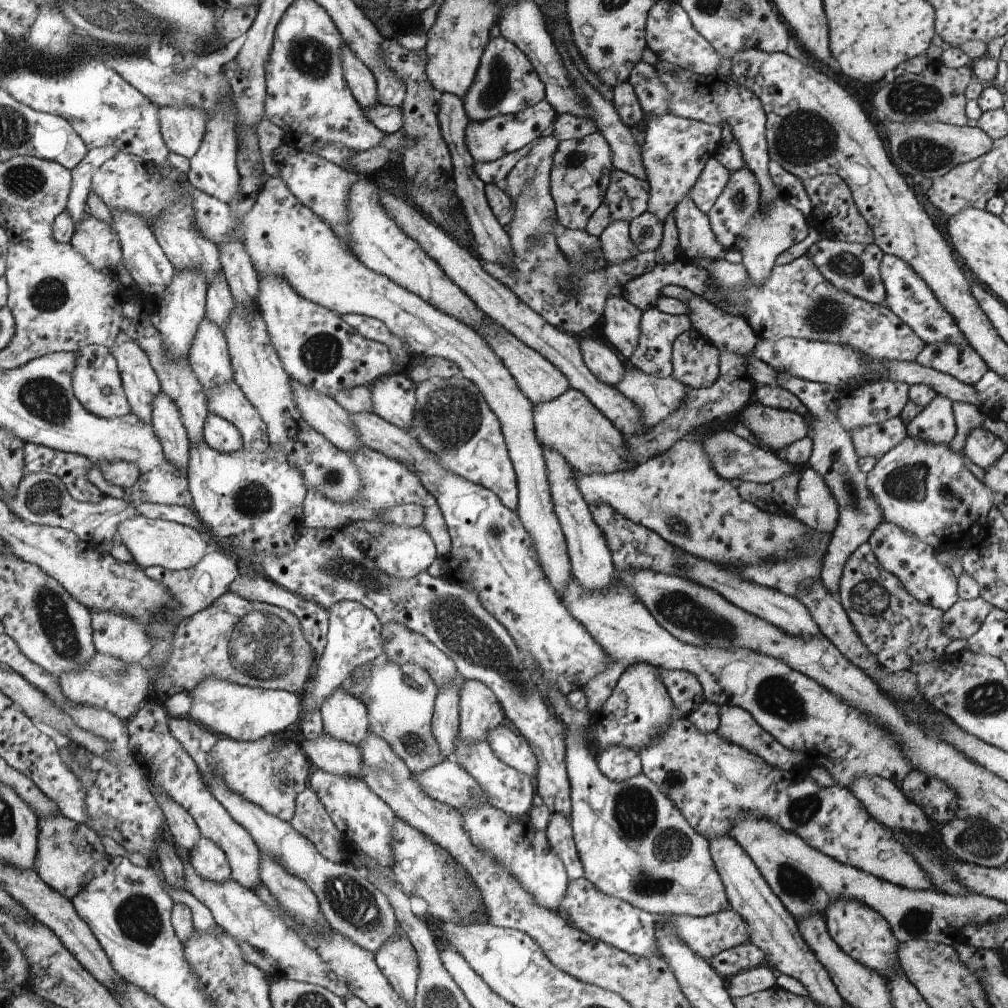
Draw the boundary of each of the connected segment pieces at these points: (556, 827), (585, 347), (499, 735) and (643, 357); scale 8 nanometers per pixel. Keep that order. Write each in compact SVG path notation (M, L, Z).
M554 813L546 828L547 839L556 854L562 859L570 882L584 877L583 864L573 839L571 819L568 815Z
M583 340L581 353L590 372L608 386L616 388L624 376L624 364L608 346L598 344L598 340Z
M507 722L490 732L486 742L502 762L522 771L530 778L537 776L538 759L529 742Z
M652 307L641 314L640 336L637 349L630 356L634 368L657 377L670 377L673 373L672 351L676 338L683 332L692 329L688 315L671 315Z

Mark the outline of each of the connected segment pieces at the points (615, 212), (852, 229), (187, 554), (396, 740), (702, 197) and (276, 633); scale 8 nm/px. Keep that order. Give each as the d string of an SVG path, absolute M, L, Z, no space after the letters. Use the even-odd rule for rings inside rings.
M614 169L612 184L605 194L611 220L630 222L644 214L649 207L649 184L646 178Z
M823 174L801 181L809 199L812 210L807 217L807 224L813 226L828 239L863 245L876 244L870 225L860 214L854 202L851 188L836 174Z
M142 515L126 519L117 528L116 538L122 541L132 553L133 560L145 570L149 567L159 566L177 571L196 566L206 554L208 542L198 534L194 527L186 526L174 521L149 519Z
M368 660L352 670L352 684L341 685L341 688L364 701L368 708L370 731L386 739L414 775L446 761L432 729L434 700L437 700L438 688L430 675L419 664L402 665L388 662L379 669L375 660ZM354 682L362 686L356 686Z
M716 158L708 159L688 196L702 211L707 213L724 192L729 176L729 169L723 163L718 162Z
M229 591L218 597L208 608L180 620L175 630L172 654L165 662L164 669L155 676L155 694L161 701L182 691L196 689L208 677L247 687L284 689L299 696L304 682L308 680L308 668L315 652L304 639L300 620L288 609L270 603L250 601Z

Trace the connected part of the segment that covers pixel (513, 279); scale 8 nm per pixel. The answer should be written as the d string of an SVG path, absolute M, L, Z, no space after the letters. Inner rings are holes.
M550 129L503 180L503 190L512 199L514 206L514 218L509 222L508 232L513 256L509 264L486 261L483 268L510 288L524 304L544 317L546 322L572 335L582 334L604 316L611 288L623 288L628 281L650 272L656 263L652 251L639 252L622 264L609 264L604 270L584 273L577 282L570 280L580 274L580 270L577 271L565 257L554 232L557 207L552 195L552 170L553 156L560 142Z

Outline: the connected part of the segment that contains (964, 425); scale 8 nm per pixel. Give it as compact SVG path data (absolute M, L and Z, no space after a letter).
M951 401L951 407L955 416L957 433L948 445L955 453L962 453L965 450L968 433L980 427L985 416L979 407L967 402Z

